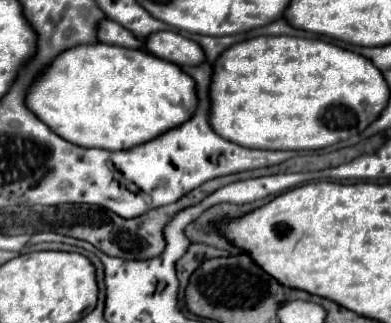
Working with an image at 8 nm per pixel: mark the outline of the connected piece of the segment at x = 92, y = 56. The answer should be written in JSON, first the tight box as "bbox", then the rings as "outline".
{"bbox":[27,44,197,152],"outline":[[[111,44],[71,48],[31,86],[27,106],[63,140],[109,152],[155,140],[195,114],[197,84],[177,64]]]}

